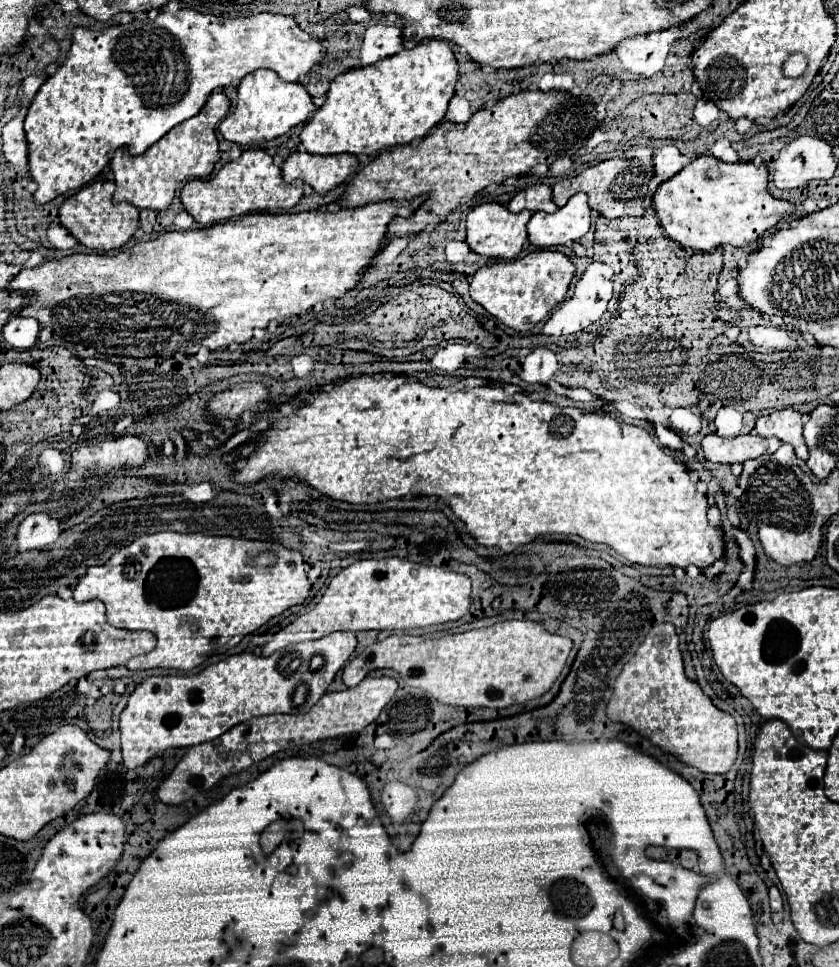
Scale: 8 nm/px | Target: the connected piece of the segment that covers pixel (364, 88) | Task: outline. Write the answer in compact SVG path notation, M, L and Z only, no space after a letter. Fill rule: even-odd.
M428 41L420 43L412 49L402 49L398 55L386 57L370 67L350 69L338 75L326 93L326 103L312 115L312 119L304 125L300 133L300 141L312 155L372 155L376 151L408 145L416 139L422 139L432 127L444 121L448 103L454 95L454 85L458 79L458 63L448 43L444 41Z

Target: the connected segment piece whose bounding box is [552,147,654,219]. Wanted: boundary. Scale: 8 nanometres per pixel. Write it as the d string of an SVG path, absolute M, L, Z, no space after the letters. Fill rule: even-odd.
M630 147L620 157L602 161L594 167L584 169L576 177L562 179L554 185L554 203L558 207L564 207L566 201L576 195L578 191L584 191L588 195L590 209L598 211L606 219L616 217L642 217L644 215L644 197L648 191L648 181L652 179L652 149L646 147ZM628 151L632 151L632 157L628 159Z

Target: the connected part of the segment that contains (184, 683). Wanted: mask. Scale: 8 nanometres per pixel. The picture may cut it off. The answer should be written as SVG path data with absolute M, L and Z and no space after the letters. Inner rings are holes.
M336 631L316 641L288 645L270 657L254 657L248 651L238 653L190 677L148 677L132 691L120 717L124 765L128 769L136 769L160 751L212 741L252 717L272 713L296 715L310 711L310 707L314 707L326 693L334 675L346 665L354 649L356 635ZM316 655L324 659L324 665L312 669L310 663Z

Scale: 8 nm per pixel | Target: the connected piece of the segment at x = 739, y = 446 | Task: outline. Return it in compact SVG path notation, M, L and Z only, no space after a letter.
M756 433L740 435L732 439L724 439L718 435L706 435L702 439L702 449L708 461L714 463L744 463L748 459L756 459L766 453L774 453L782 443L776 437L764 439Z

